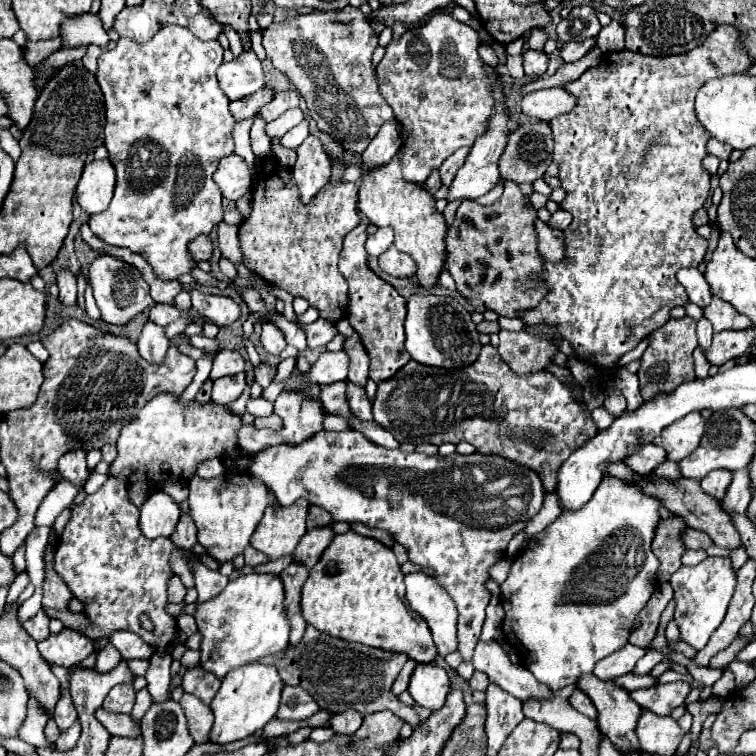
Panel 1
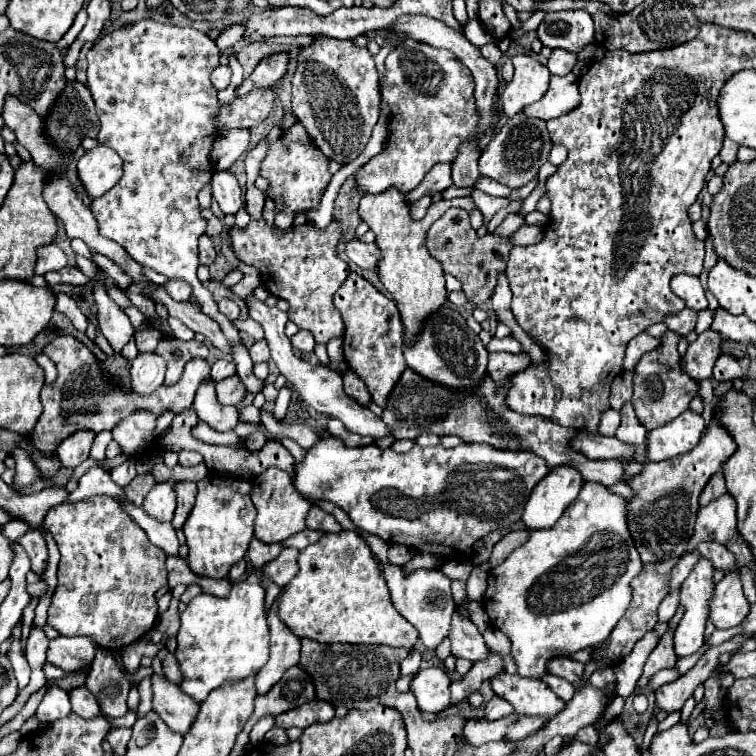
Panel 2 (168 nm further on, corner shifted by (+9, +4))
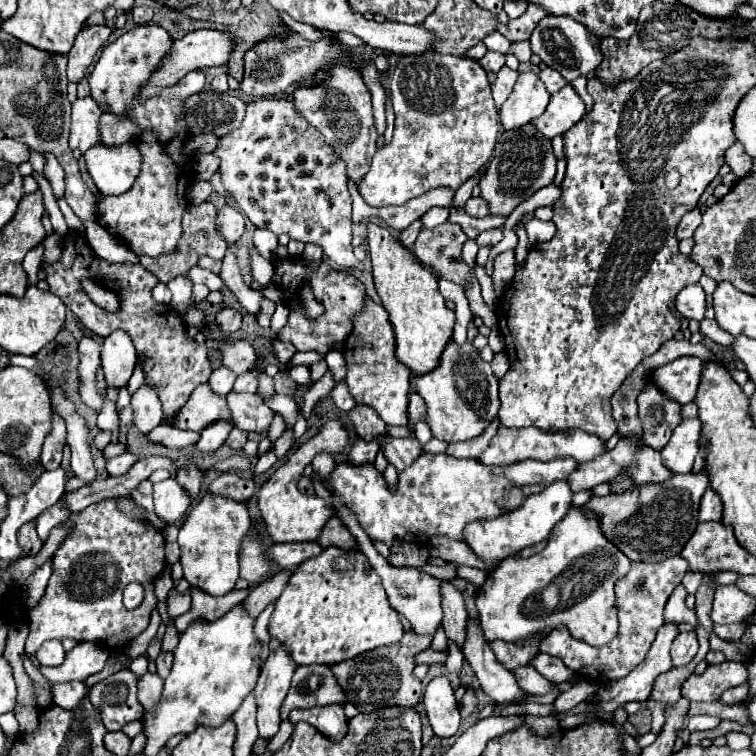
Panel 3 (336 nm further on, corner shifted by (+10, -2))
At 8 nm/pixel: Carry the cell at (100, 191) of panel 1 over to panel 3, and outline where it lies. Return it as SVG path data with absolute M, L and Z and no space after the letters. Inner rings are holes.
M136 142L120 146L96 144L84 154L84 160L102 196L130 190L142 168L142 154L136 148Z

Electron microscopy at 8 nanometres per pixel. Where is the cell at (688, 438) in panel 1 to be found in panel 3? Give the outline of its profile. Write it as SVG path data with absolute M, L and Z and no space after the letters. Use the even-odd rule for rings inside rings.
M688 418L688 420L682 420L670 442L664 446L662 450L662 460L664 460L664 466L668 470L672 470L674 474L688 474L694 466L694 458L700 450L698 446L698 440L700 440L700 420L698 418Z

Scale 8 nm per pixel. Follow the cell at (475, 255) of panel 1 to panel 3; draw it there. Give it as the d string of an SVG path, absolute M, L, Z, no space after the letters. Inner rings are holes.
M444 222L436 228L422 228L416 244L414 254L422 264L436 268L442 278L454 280L456 284L464 286L464 280L470 272L466 262L462 262L460 252L466 242L466 234L458 224Z

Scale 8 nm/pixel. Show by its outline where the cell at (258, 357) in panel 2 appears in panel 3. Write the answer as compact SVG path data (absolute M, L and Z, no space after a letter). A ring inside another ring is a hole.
M258 362L258 368L250 374L242 374L236 378L232 392L254 392L254 386L258 386L258 370L262 370L262 364Z

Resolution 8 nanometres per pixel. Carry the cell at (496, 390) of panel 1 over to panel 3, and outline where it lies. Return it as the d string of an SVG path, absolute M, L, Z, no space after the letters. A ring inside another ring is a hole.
M410 394L410 406L408 406L408 414L410 414L410 424L408 428L412 430L412 426L418 420L426 420L426 406L422 402L422 398L418 394Z

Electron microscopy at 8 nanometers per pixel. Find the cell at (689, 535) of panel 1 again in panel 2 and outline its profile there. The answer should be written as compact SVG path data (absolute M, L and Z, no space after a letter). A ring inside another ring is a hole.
M705 540L697 546L697 550L699 550L701 556L709 558L717 568L725 568L727 572L735 570L735 558L723 544L713 542L713 540Z

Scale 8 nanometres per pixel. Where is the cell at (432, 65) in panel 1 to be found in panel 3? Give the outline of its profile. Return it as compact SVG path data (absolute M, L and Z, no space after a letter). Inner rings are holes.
M434 52L402 56L394 70L392 106L396 114L392 142L374 154L370 172L358 184L362 198L376 208L406 204L410 198L422 196L434 188L458 190L468 178L480 174L486 168L498 142L498 132L502 132L502 126L498 126L498 110L490 94L486 72L478 62L466 56L458 58Z

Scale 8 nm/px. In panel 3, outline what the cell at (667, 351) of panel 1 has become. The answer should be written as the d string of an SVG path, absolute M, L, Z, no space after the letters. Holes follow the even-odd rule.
M650 382L638 396L638 414L644 428L644 442L654 450L662 450L672 430L680 424L680 404L666 398Z

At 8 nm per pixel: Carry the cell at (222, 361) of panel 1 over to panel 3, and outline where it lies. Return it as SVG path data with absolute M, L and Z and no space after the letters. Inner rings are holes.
M222 366L222 368L218 368L218 370L214 370L214 372L212 372L212 376L210 376L208 384L210 384L210 388L212 388L212 392L214 392L214 394L226 396L226 394L232 390L234 380L236 380L236 374L234 374L232 370L228 370L228 368L224 368L224 366Z

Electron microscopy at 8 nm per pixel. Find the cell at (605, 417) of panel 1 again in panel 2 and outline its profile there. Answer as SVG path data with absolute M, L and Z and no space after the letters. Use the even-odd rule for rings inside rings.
M613 408L605 410L601 414L601 434L603 436L615 436L615 430L617 430L619 422L621 422L621 418L619 418L617 410L613 410Z

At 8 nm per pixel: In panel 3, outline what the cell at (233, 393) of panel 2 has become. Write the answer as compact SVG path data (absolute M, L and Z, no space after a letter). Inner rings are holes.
M228 394L228 406L234 412L234 424L246 432L268 432L274 410L268 408L258 394Z

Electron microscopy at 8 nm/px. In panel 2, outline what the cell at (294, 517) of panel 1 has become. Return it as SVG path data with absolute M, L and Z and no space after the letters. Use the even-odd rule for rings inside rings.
M267 468L263 474L259 474L253 480L253 492L251 492L253 504L257 508L257 518L255 518L255 538L259 538L265 544L271 542L281 542L301 530L305 530L305 516L311 508L311 502L299 496L295 488L291 488L289 474L279 470L279 468Z

